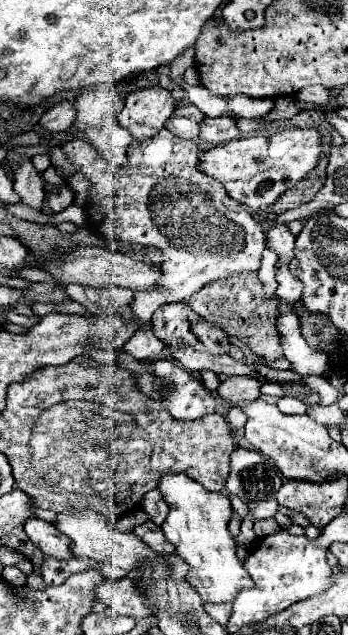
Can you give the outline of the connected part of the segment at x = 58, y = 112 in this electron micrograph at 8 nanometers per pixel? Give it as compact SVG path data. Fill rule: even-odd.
M63 99L61 103L53 105L49 111L43 113L39 125L43 131L47 133L55 133L55 131L65 131L75 123L75 105L69 99Z

